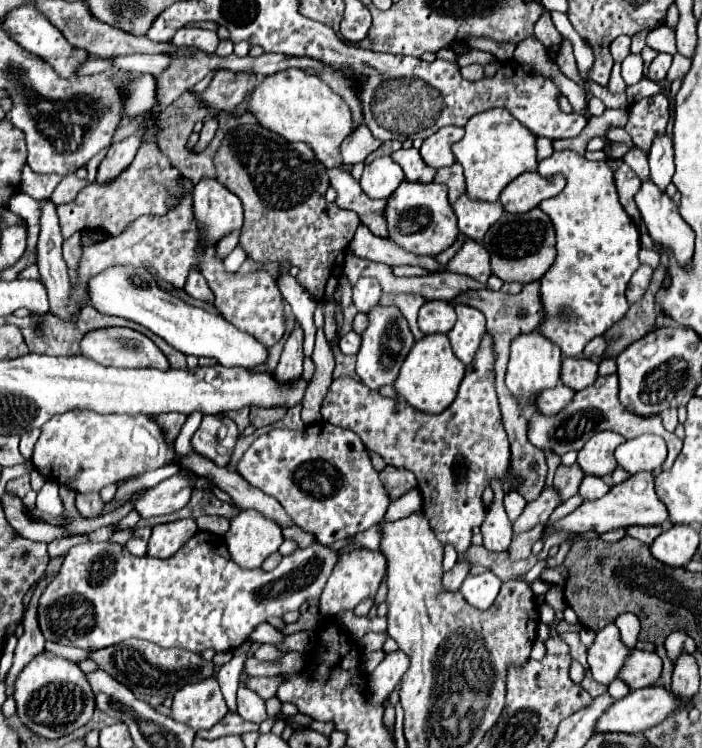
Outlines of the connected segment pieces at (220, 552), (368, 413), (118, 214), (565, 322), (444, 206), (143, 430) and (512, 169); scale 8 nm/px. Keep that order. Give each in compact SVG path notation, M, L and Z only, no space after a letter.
M197 532L195 536L191 536L185 546L181 546L181 550L175 552L175 556L167 558L167 560L159 560L159 558L151 558L151 556L133 556L129 554L127 550L121 550L119 544L111 544L111 542L99 542L99 544L93 544L93 542L87 542L87 544L79 544L79 546L73 546L67 556L65 556L65 562L61 566L61 572L59 576L47 586L47 590L43 592L43 598L39 602L39 624L41 624L41 630L43 630L43 636L45 640L51 640L51 642L59 642L59 644L65 644L65 646L77 646L77 648L91 648L91 650L99 650L103 646L113 646L117 642L125 642L129 638L139 638L139 640L147 640L147 642L153 642L161 648L185 648L189 652L203 652L207 648L215 650L215 652L231 652L235 648L239 648L241 644L245 642L251 642L251 634L253 630L267 622L271 616L279 616L283 618L283 614L287 612L293 612L293 610L299 610L301 604L309 602L309 600L319 600L321 596L321 590L333 570L337 562L337 552L335 550L329 550L327 546L323 544L311 544L307 548L301 548L289 556L285 556L281 560L281 564L271 570L271 572L265 572L265 570L239 570L235 566L235 562L231 562L229 554L227 554L227 548L223 546L223 540L215 534L209 534L209 532Z
M485 332L481 346L473 358L473 362L467 366L465 378L459 386L459 394L455 402L437 416L429 416L425 412L419 412L411 408L407 402L397 398L385 398L377 394L375 390L369 390L363 382L357 382L349 376L335 378L329 394L323 400L323 420L353 430L365 444L367 450L377 452L387 464L407 468L417 476L419 490L423 496L423 514L427 516L433 532L437 534L439 542L453 544L457 554L463 556L471 546L473 528L480 526L485 519L487 507L481 502L483 490L491 484L491 480L499 480L507 492L515 490L519 482L511 476L511 448L509 440L501 422L501 410L495 394L495 350L493 350L493 336Z
M147 144L141 146L135 160L117 178L117 182L111 182L109 186L87 184L73 202L57 206L63 238L67 240L73 232L79 232L85 228L89 228L89 230L103 228L103 230L107 230L109 236L115 236L115 234L123 232L127 222L133 222L135 218L139 218L143 214L165 214L167 206L165 206L161 186L163 186L163 182L167 182L167 178L175 178L175 174L179 174L177 168L171 166L169 158L161 150L155 150L155 146L147 146Z
M561 150L539 162L539 174L543 178L563 174L567 184L557 196L539 204L555 228L557 258L541 278L543 320L537 330L569 358L579 356L591 338L627 314L625 288L639 268L639 230L619 202L607 162L591 162L573 150Z
M403 180L397 190L385 200L385 220L389 228L389 240L397 244L401 250L417 254L417 256L437 256L447 250L459 230L455 222L455 214L447 202L447 188L443 184L415 184Z
M69 410L67 414L55 414L49 422L41 426L41 436L33 450L33 466L39 474L43 474L47 480L53 480L57 484L63 484L77 494L95 494L101 488L115 484L117 480L143 474L147 470L155 470L159 466L169 464L175 460L175 452L167 442L163 442L163 436L159 434L159 428L155 422L151 422L149 416L139 418L127 418L121 414L95 414L91 410Z
M493 108L489 112L473 116L465 126L465 136L457 144L453 144L455 160L465 170L467 196L471 200L495 202L501 190L519 174L537 170L537 154L535 154L535 136L519 124L507 110Z

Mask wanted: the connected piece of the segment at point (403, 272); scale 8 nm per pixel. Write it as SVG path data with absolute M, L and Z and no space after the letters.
M401 265L393 267L393 273L400 277L416 277L425 276L425 274L431 274L431 270L427 268L421 268L421 266Z

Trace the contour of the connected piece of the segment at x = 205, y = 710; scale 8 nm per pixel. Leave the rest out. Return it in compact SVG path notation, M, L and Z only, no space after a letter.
M205 678L197 684L187 684L173 696L171 718L191 726L195 732L215 726L225 714L227 704L221 696L219 684L215 678Z

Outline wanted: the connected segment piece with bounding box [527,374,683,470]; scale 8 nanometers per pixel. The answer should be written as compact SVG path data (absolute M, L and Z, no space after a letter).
M611 374L607 378L597 378L597 382L575 394L575 402L571 406L567 406L567 410L563 410L563 414L555 414L555 416L545 416L545 414L533 414L529 418L529 442L541 450L553 450L557 454L565 454L569 450L581 450L587 440L603 430L611 430L611 432L619 432L623 438L631 440L637 438L641 434L657 434L667 442L669 448L669 456L665 460L663 470L671 470L675 458L681 452L683 440L679 440L673 432L667 432L661 424L659 416L651 416L651 418L639 418L637 414L631 414L629 410L625 410L617 398L617 374Z

